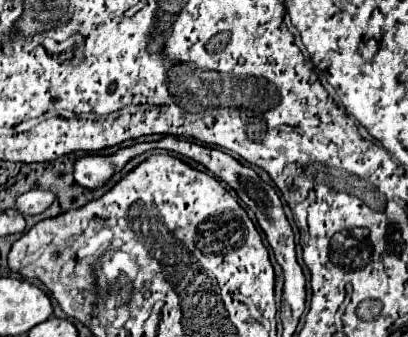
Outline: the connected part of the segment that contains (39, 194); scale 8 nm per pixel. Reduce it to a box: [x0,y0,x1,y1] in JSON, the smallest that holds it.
[16,188,54,214]

